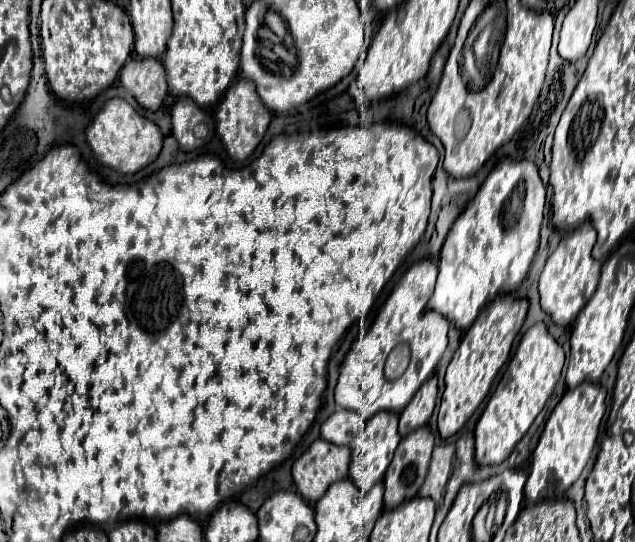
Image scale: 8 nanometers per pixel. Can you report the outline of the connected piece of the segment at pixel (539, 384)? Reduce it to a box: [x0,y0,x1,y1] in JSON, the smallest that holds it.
[475,323,565,465]

